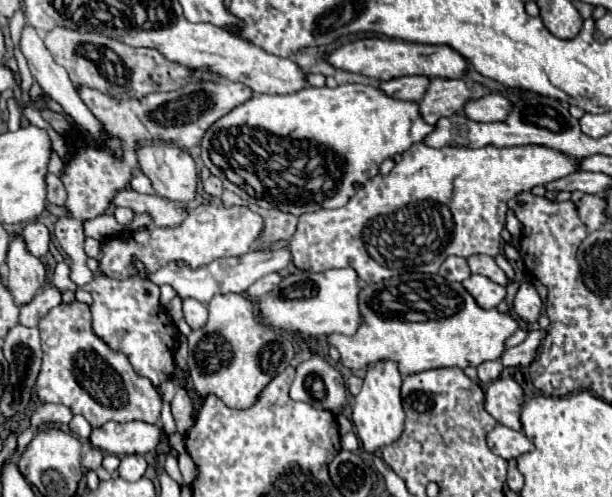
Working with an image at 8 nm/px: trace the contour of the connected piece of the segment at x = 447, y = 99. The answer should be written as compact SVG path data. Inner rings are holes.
M430 80L424 98L418 102L420 116L426 124L436 124L442 116L452 116L456 112L462 112L462 106L470 98L480 98L486 94L486 88L480 84L474 84L474 88L468 88L464 80Z

